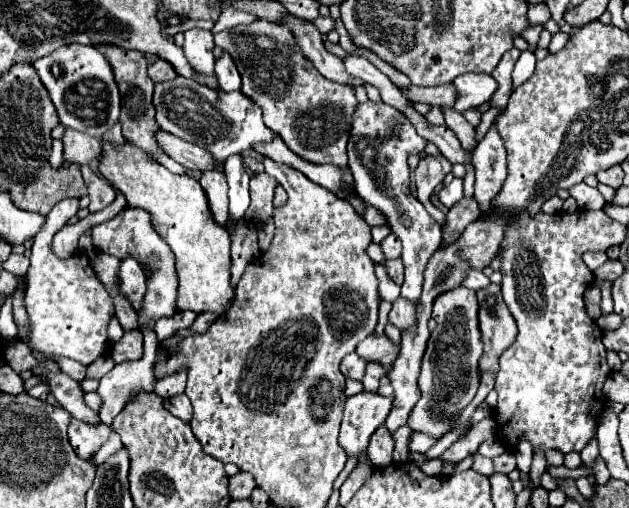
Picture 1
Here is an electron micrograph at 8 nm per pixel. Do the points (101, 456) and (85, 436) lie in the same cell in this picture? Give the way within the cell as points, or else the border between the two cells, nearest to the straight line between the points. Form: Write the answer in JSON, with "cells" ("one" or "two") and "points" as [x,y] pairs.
{"cells":"two","points":[[95,456],[95,454],[100,450],[100,447],[102,447],[102,445],[108,440],[108,437],[111,436],[112,429]]}

